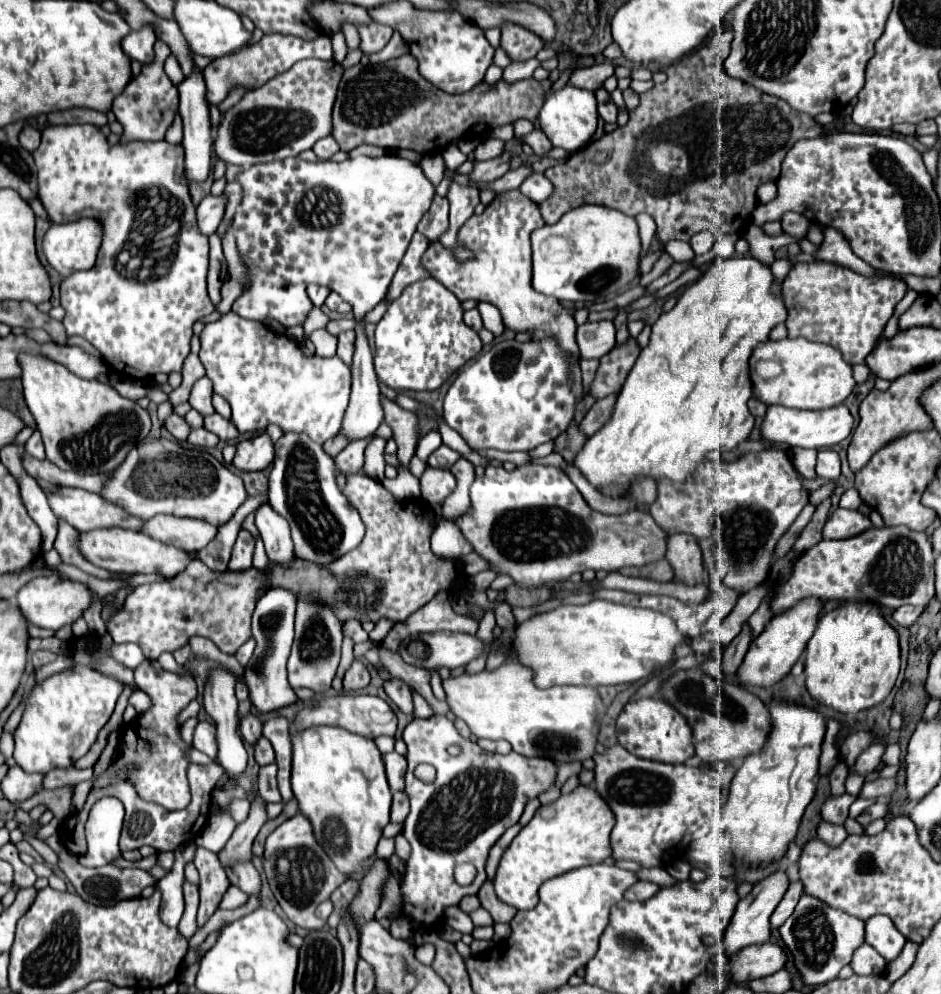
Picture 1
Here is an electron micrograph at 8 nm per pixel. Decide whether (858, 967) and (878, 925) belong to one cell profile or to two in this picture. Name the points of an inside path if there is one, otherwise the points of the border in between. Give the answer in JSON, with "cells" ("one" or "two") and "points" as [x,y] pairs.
{"cells":"two","points":[[866,943],[869,944],[869,946],[872,946],[886,960],[886,963]]}

